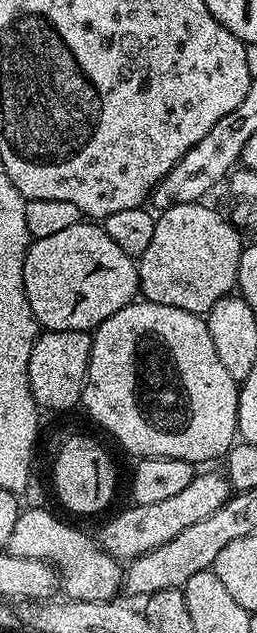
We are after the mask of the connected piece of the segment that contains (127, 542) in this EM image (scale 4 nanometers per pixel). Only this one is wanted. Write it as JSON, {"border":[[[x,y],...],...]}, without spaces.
{"border":[[[195,473],[188,488],[182,489],[177,496],[172,496],[168,500],[160,500],[160,504],[127,505],[127,510],[120,511],[115,518],[108,519],[99,528],[98,534],[96,533],[97,545],[114,558],[133,560],[168,544],[170,540],[180,536],[184,528],[192,528],[192,524],[212,516],[212,512],[220,509],[232,496],[230,479],[221,473],[218,474]]]}

